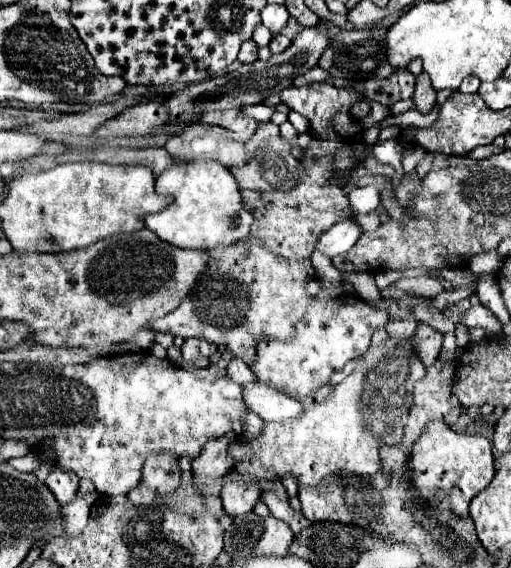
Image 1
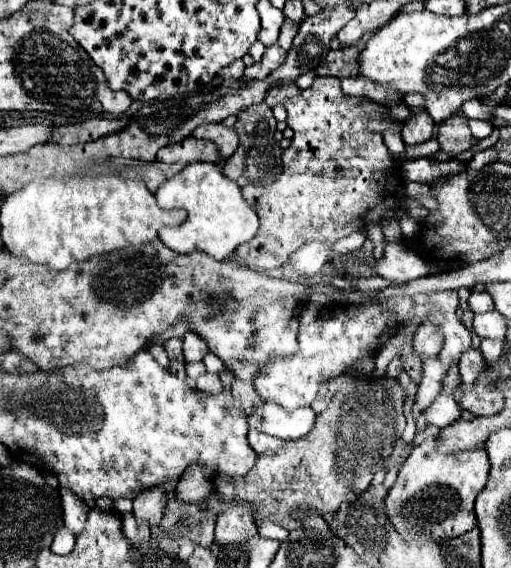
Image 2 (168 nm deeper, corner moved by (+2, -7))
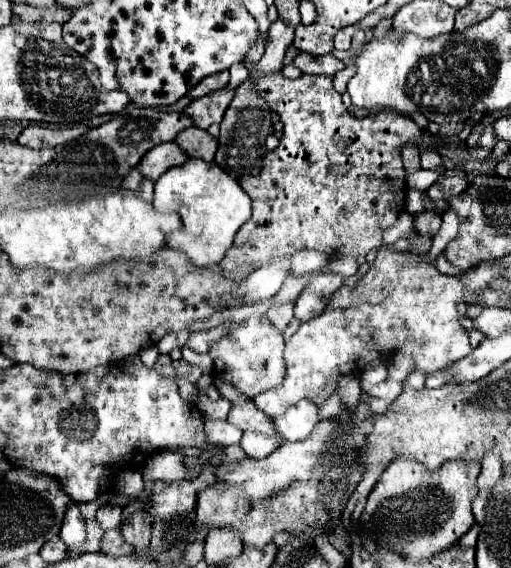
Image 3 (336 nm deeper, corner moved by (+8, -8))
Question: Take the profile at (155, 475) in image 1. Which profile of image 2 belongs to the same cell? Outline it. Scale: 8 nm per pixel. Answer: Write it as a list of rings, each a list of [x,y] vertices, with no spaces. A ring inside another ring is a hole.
[[[145,489],[133,499],[133,515],[137,517],[137,521],[147,523],[149,527],[157,527],[161,523],[165,507],[167,507],[167,501],[163,491]]]

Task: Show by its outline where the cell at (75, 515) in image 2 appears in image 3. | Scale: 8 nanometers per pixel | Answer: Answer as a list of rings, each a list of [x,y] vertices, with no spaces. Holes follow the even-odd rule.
[[[75,502],[65,512],[59,536],[67,544],[67,548],[77,548],[85,542],[85,520],[83,520],[83,516],[79,512],[79,506]]]

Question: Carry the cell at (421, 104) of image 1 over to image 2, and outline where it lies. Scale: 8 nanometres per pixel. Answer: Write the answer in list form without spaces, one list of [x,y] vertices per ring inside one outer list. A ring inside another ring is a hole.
[[[423,111],[423,113],[411,115],[411,117],[403,123],[401,137],[403,137],[405,145],[419,145],[419,143],[425,143],[425,141],[431,139],[433,127],[435,127],[433,119],[429,119],[427,111]]]

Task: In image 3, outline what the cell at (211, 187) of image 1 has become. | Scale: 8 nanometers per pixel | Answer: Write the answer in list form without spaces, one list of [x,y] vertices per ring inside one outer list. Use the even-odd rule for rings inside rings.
[[[191,158],[181,166],[169,168],[157,182],[155,182],[155,198],[153,206],[161,212],[177,212],[183,220],[183,230],[177,234],[167,236],[167,246],[185,252],[197,266],[215,266],[223,260],[227,248],[233,244],[237,230],[251,218],[251,198],[243,192],[237,180],[233,180],[227,172],[223,172],[215,162],[205,162]]]

